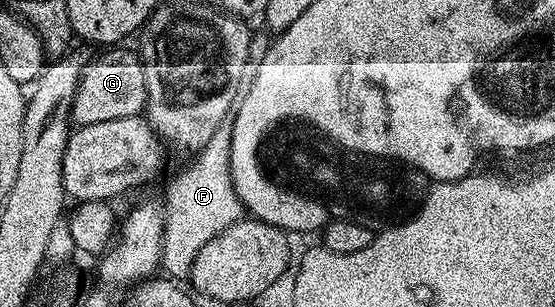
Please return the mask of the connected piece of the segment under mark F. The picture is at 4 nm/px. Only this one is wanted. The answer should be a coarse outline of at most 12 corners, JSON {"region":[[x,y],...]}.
{"region":[[225,113],[162,199],[160,265],[190,274],[200,248],[237,222]]}

